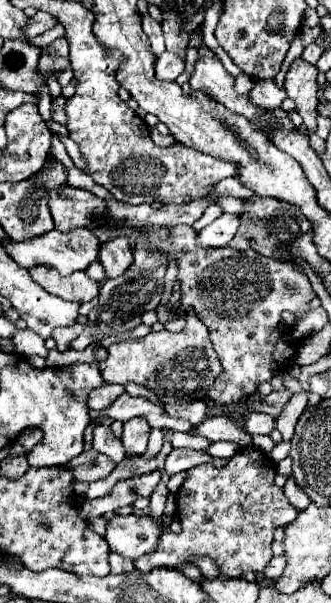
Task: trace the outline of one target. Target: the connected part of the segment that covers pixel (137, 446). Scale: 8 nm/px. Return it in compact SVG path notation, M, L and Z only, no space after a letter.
M143 417L129 419L127 423L123 423L121 443L125 447L125 453L127 455L143 455L147 449L149 431L151 431L151 427Z

